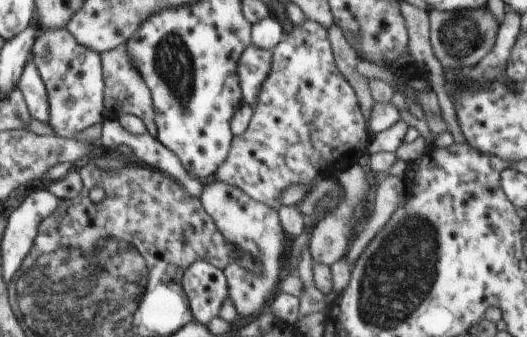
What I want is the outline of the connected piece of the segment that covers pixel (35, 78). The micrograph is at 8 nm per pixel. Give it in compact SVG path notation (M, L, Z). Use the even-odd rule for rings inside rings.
M33 59L26 62L17 88L25 95L33 120L49 123L48 90Z

